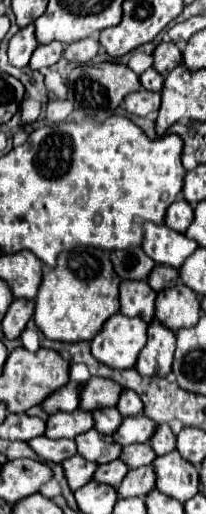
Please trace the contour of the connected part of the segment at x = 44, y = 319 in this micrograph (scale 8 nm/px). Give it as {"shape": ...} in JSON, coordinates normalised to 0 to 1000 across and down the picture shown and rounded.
{"shape":[[[364,481],[277,500],[277,519],[218,527],[170,578],[170,632],[257,663],[442,663],[500,628],[578,605],[578,551],[529,492],[471,481]]]}

